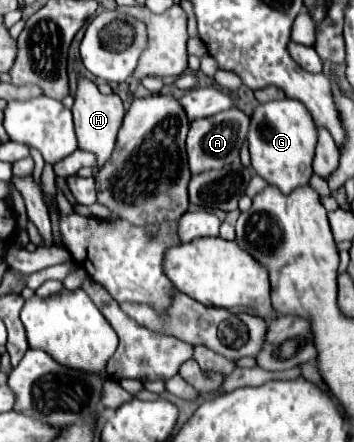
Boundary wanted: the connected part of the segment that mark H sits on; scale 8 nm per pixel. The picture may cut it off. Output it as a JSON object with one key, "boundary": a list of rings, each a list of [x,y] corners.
{"boundary":[[[80,79],[72,113],[74,113],[78,149],[96,155],[96,165],[94,165],[94,175],[96,175],[100,171],[100,167],[104,167],[104,163],[112,157],[112,151],[116,147],[116,135],[118,135],[118,131],[122,127],[122,119],[124,119],[122,99],[114,93],[112,95],[102,95],[92,81]]]}

